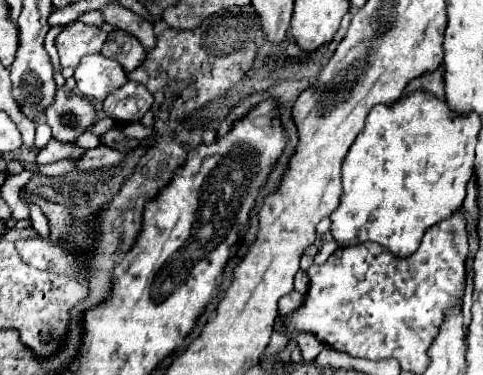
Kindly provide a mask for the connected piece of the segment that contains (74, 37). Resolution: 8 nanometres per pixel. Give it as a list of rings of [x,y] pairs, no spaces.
[[[81,21],[69,23],[55,41],[59,59],[61,59],[61,67],[75,69],[79,65],[81,57],[85,57],[89,53],[99,53],[105,39],[107,39],[107,33],[101,27],[85,25]]]

